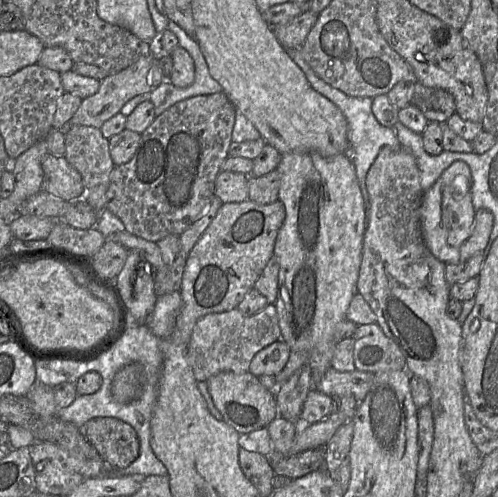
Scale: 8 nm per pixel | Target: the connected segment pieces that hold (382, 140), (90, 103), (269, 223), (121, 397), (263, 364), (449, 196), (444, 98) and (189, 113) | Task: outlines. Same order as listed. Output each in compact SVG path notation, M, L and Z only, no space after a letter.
M286 49L288 50L291 59L299 66L304 72L308 82L314 90L325 96L331 102L333 102L343 113L347 121L347 139L349 142L349 148L346 151L346 155L350 158L356 169L356 176L361 188L361 192L367 208L367 223L368 223L368 204L369 193L366 187L366 176L371 166L375 162L380 150L389 146L393 149L401 149L401 145L397 139L395 131L391 127L382 126L374 116L372 112L372 100L369 97L352 97L342 91L332 87L328 83L324 82L318 75L312 70L309 64L305 61L301 54L301 49Z
M153 55L141 57L126 69L108 75L101 81L99 90L92 96L82 100L76 113L71 118L71 128L73 126L88 126L101 129L104 122L120 113L126 102L137 95L152 91L154 88L148 83L148 74L153 63Z
M247 199L220 207L186 259L179 291L182 306L170 337L173 343L188 347L199 318L238 307L245 295L254 289L256 281L274 255L276 238L284 220L285 206L279 200L260 205Z
M139 362L124 365L114 375L111 383L112 398L119 403L129 403L139 397L146 383L146 371Z
M278 340L260 350L252 359L249 371L258 378L263 375L276 376L286 366L291 349L283 340Z
M455 161L423 194L420 209L423 239L430 252L445 264L459 263L460 249L472 231L476 210L472 205L471 183L468 165L462 161Z
M417 83L411 103L421 110L429 122L446 122L456 111L455 100L448 91L439 88L426 87Z
M223 91L179 101L156 116L141 134L132 159L112 170L105 209L123 222L127 232L145 240L157 243L168 235L180 236L205 214L215 196L216 178L229 156L235 116L236 108Z

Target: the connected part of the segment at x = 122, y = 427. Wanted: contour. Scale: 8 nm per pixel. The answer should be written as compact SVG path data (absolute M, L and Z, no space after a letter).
M114 417L92 418L80 427L80 432L111 470L124 469L139 456L137 433L123 420Z

